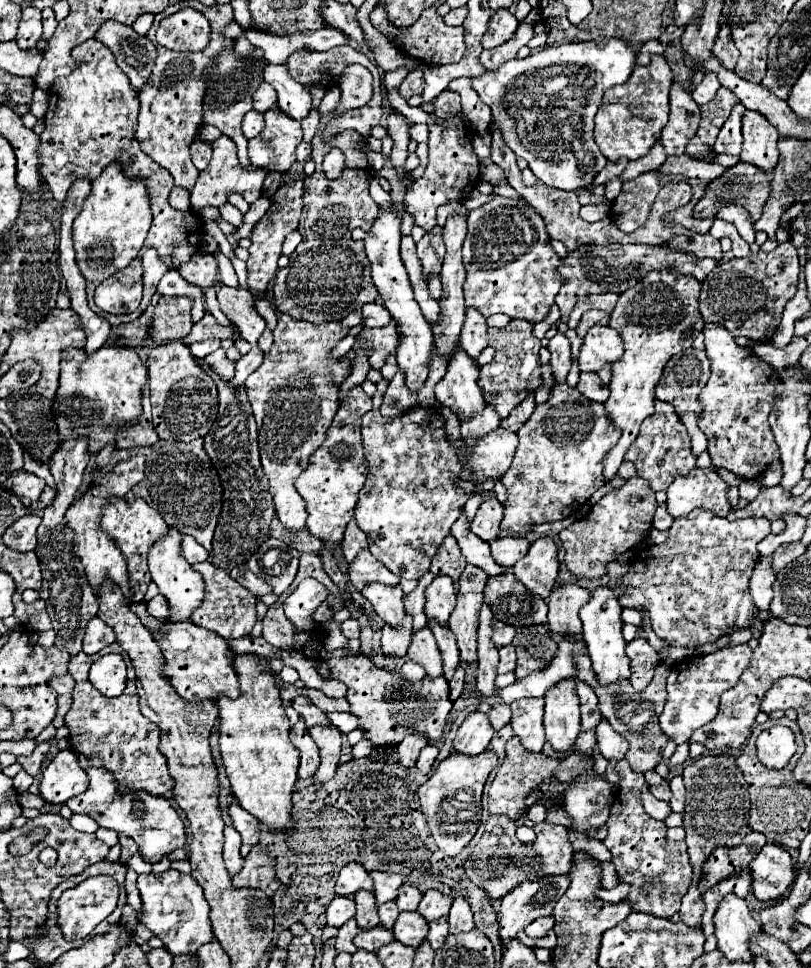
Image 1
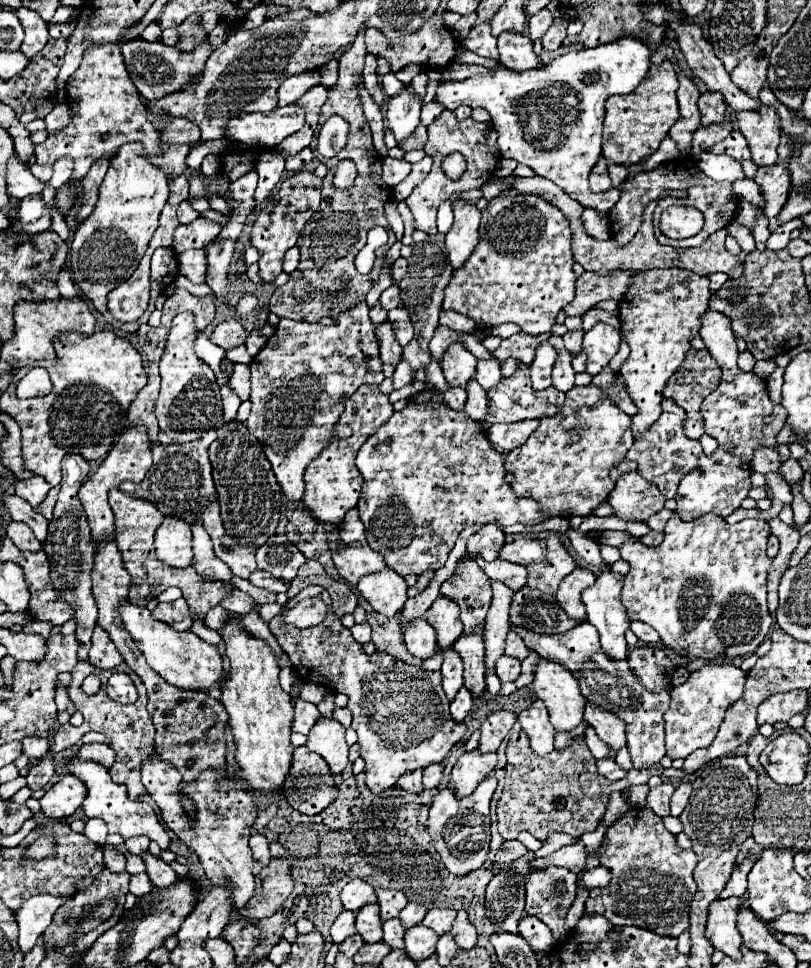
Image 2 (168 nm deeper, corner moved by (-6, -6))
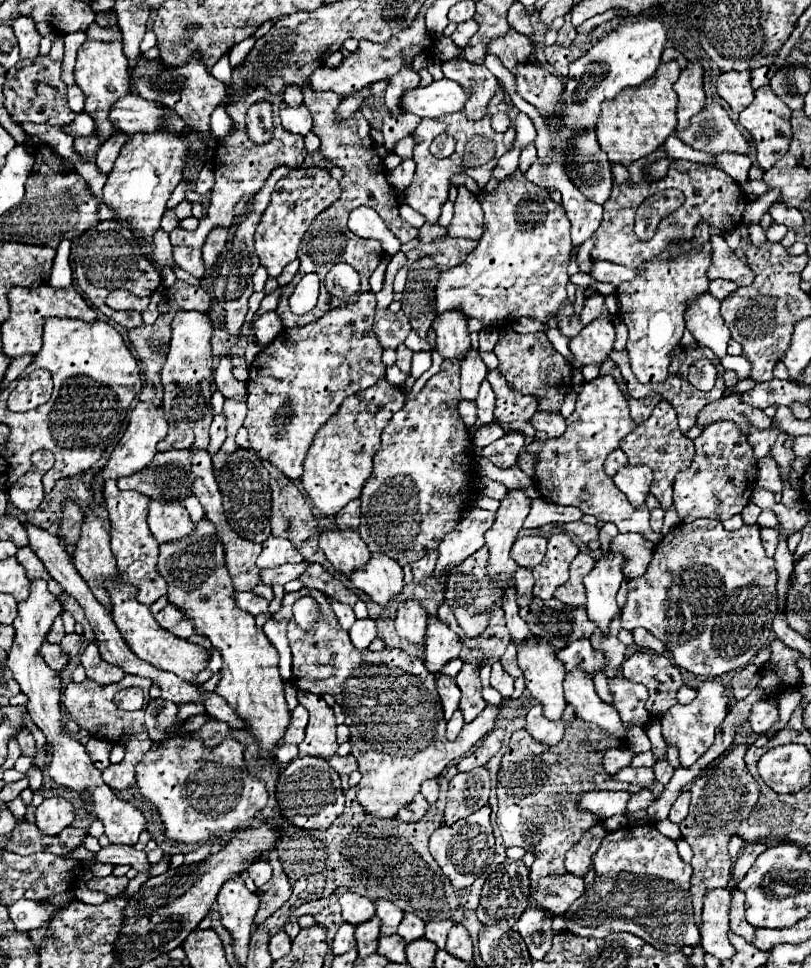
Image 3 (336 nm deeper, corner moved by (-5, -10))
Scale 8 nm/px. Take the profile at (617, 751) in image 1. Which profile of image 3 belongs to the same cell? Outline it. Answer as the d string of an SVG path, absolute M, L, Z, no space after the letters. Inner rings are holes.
M576 667L574 671L570 671L566 675L564 697L574 707L576 715L580 719L584 719L588 723L596 723L606 733L620 735L620 739L626 737L626 729L622 725L618 711L612 705L606 705L598 699L592 677L586 675L586 671L582 667Z

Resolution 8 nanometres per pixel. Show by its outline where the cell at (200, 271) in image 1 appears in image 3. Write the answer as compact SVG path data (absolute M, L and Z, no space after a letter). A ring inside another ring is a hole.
M176 247L172 251L172 257L176 261L176 265L184 271L188 271L190 275L194 275L196 279L204 277L204 261L202 261L202 253L200 249L190 249L190 247Z

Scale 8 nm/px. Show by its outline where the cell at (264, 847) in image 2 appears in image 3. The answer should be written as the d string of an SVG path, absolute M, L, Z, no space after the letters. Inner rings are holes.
M258 861L258 863L254 863L254 865L250 865L248 867L248 875L252 877L252 881L256 883L256 887L262 887L268 879L270 879L270 875L272 875L272 871L270 871L270 865L266 863L266 861Z

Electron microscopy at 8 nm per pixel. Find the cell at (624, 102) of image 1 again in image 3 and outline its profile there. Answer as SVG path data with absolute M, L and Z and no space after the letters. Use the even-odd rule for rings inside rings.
M676 61L662 63L658 71L638 87L620 91L614 99L602 103L602 111L596 123L596 135L602 151L606 151L610 163L630 165L652 151L656 151L668 135L676 131L676 91L672 85L680 75Z

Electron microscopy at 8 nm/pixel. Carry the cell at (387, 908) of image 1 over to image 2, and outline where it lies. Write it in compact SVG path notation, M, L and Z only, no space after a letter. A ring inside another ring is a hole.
M393 917L393 919L387 919L383 923L383 941L389 945L389 947L397 947L397 949L403 949L403 925L401 925L401 919L399 917Z

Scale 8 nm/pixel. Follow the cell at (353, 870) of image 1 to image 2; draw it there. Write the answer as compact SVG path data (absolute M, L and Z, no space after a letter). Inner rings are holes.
M351 879L341 891L341 903L349 911L357 911L367 903L377 903L377 895L367 881Z

